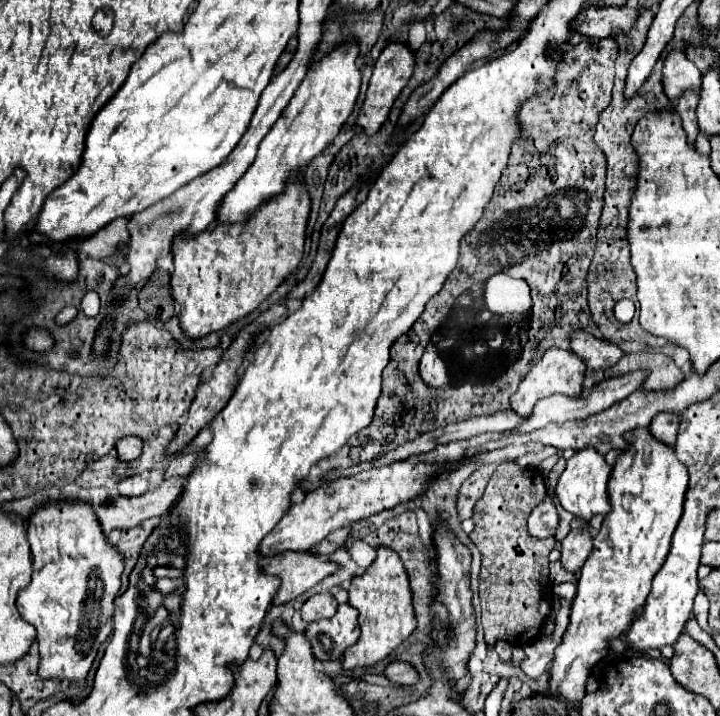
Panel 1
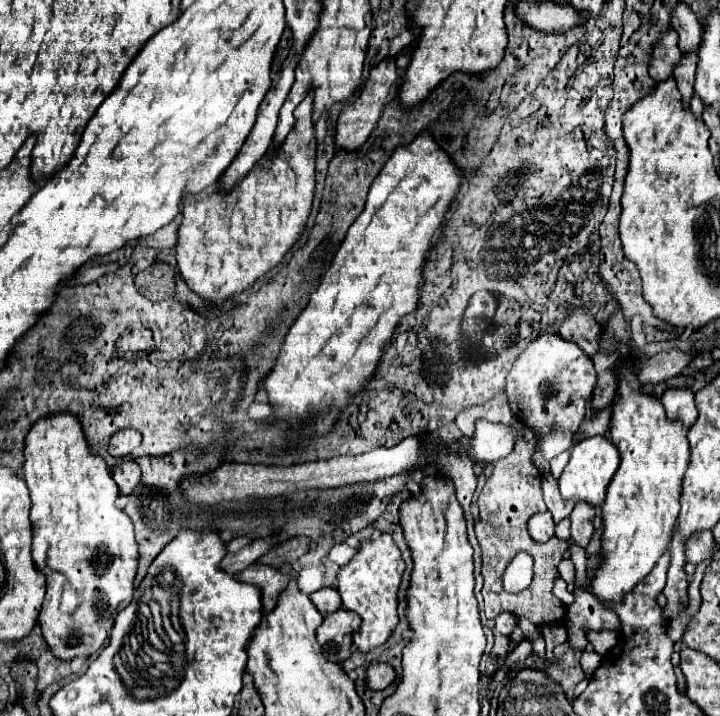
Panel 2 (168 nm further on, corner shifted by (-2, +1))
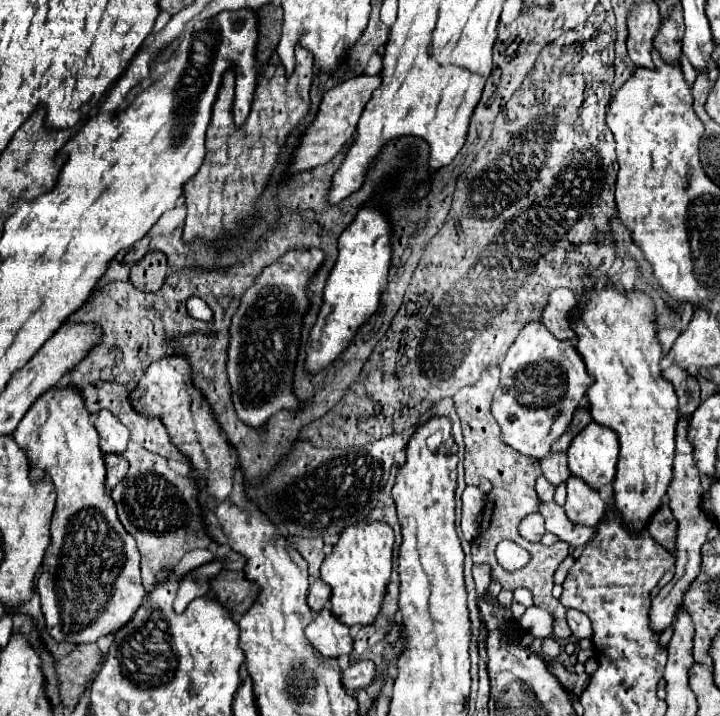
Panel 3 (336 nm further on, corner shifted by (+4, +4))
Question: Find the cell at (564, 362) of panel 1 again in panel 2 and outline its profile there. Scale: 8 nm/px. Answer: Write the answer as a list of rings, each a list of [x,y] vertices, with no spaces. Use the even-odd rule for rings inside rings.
[[[554,332],[534,338],[516,358],[506,378],[508,404],[518,420],[530,428],[542,430],[542,442],[538,442],[538,448],[548,462],[570,450],[574,430],[578,430],[582,418],[586,418],[586,404],[594,392],[594,386],[596,370],[592,358],[574,342],[566,342]]]

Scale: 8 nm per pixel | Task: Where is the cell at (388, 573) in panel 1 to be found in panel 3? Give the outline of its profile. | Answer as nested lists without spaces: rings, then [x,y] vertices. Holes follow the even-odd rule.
[[[360,523],[342,531],[332,555],[324,559],[320,569],[322,581],[332,587],[332,613],[340,619],[340,623],[352,627],[372,625],[376,621],[392,575],[392,545],[394,533],[386,523]]]

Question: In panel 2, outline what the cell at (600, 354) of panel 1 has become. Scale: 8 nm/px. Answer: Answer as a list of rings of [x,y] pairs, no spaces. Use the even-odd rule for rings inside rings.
[[[578,308],[568,314],[568,318],[560,324],[558,334],[564,340],[576,342],[588,356],[594,356],[598,350],[598,338],[600,338],[600,324],[592,318],[590,310]]]

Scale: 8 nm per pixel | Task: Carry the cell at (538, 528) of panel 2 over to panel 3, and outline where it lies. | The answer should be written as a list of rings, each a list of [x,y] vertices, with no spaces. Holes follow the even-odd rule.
[[[532,513],[532,515],[526,515],[522,519],[522,523],[520,523],[520,535],[524,539],[528,539],[530,543],[538,543],[544,533],[546,533],[546,529],[544,529],[544,517],[540,513]]]

